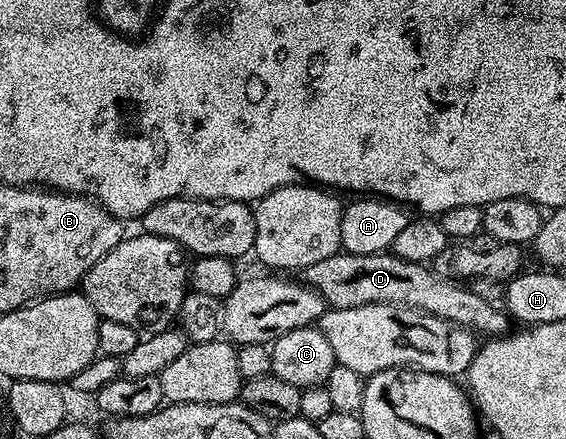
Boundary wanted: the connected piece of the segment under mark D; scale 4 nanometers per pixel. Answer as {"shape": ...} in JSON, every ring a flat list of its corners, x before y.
{"shape":[[341,251,311,264,304,271,304,279,334,309,363,305,405,305,408,309,417,309,461,325,477,335,488,333,484,335,494,338,509,332,510,318,507,312,501,311,493,302,482,299,482,295,474,295,470,287,441,277,435,268,427,264,410,263,391,251,374,255,354,255]]}

